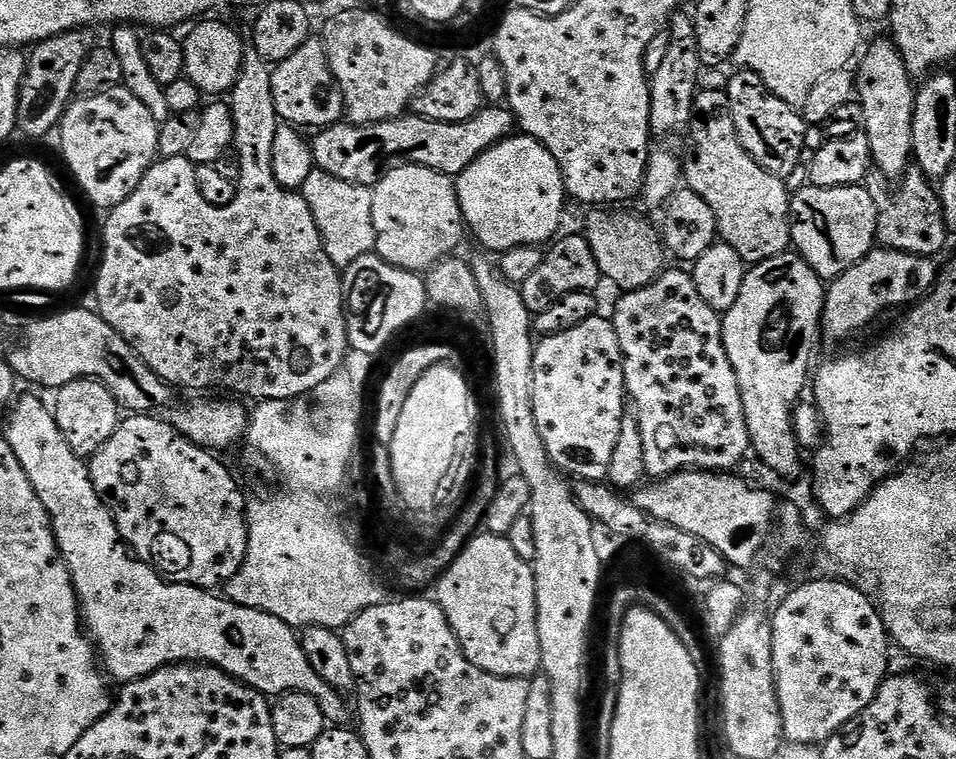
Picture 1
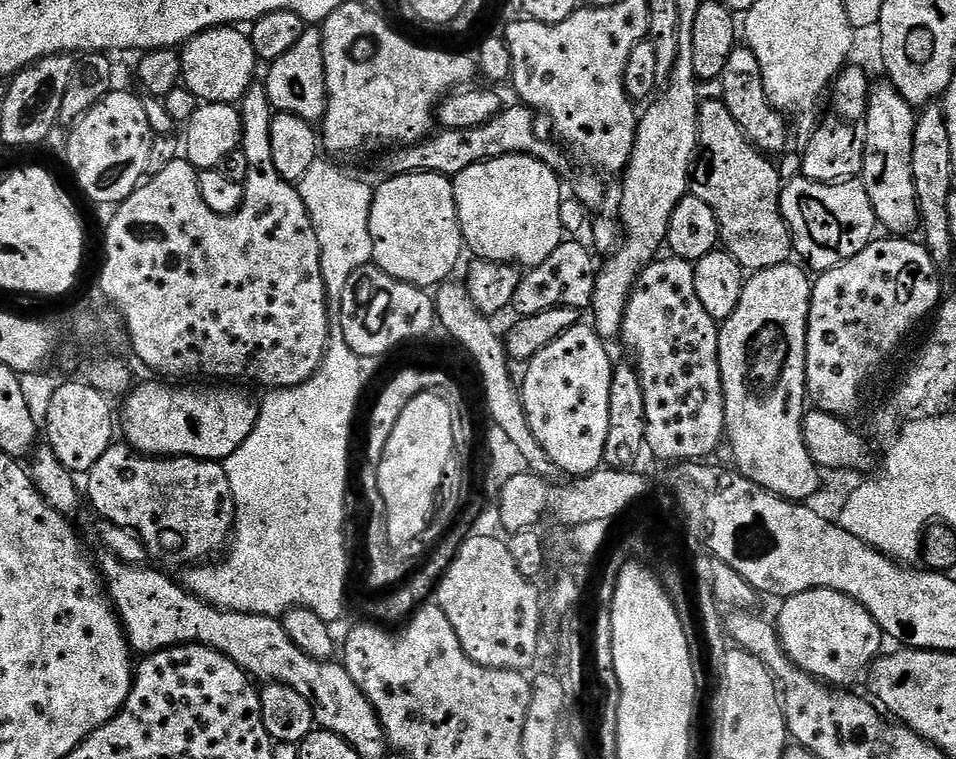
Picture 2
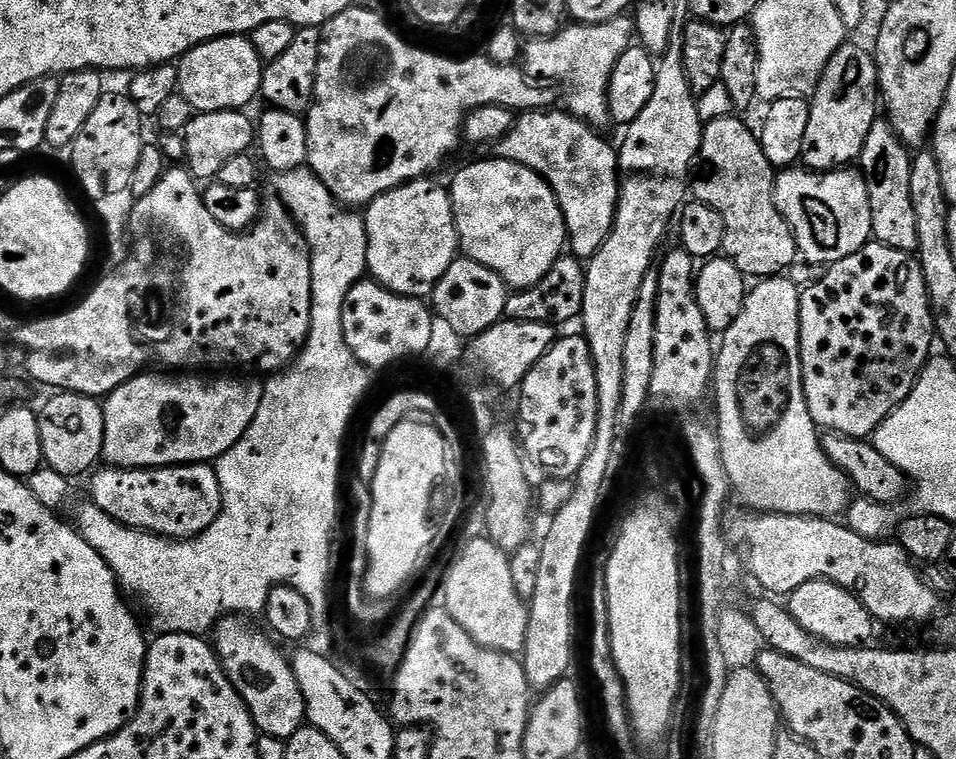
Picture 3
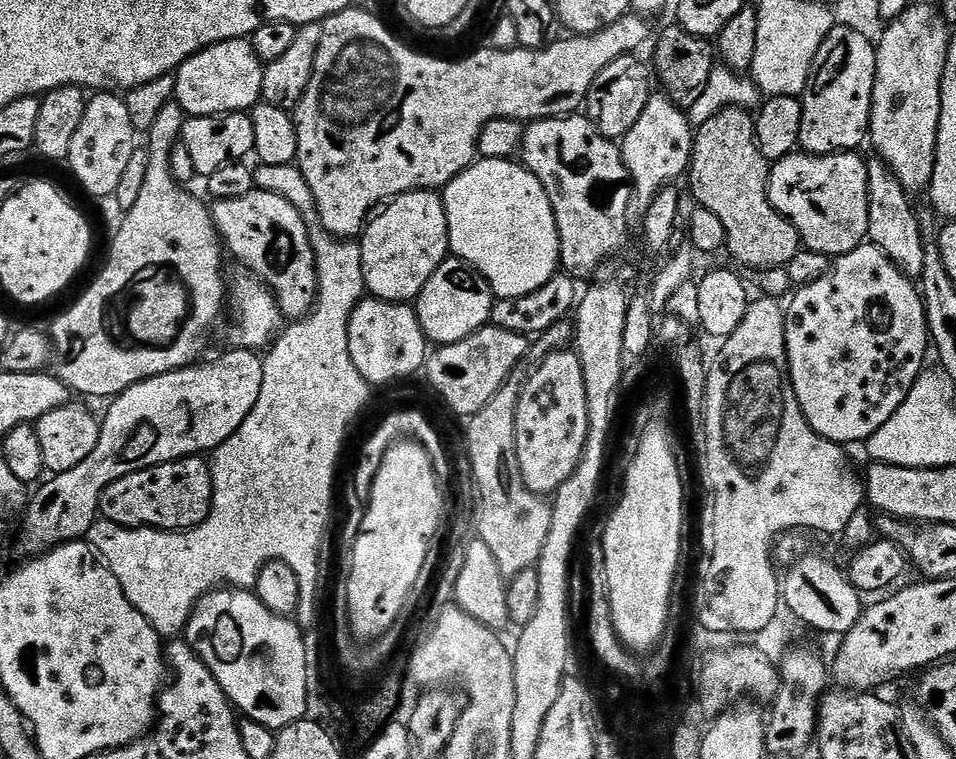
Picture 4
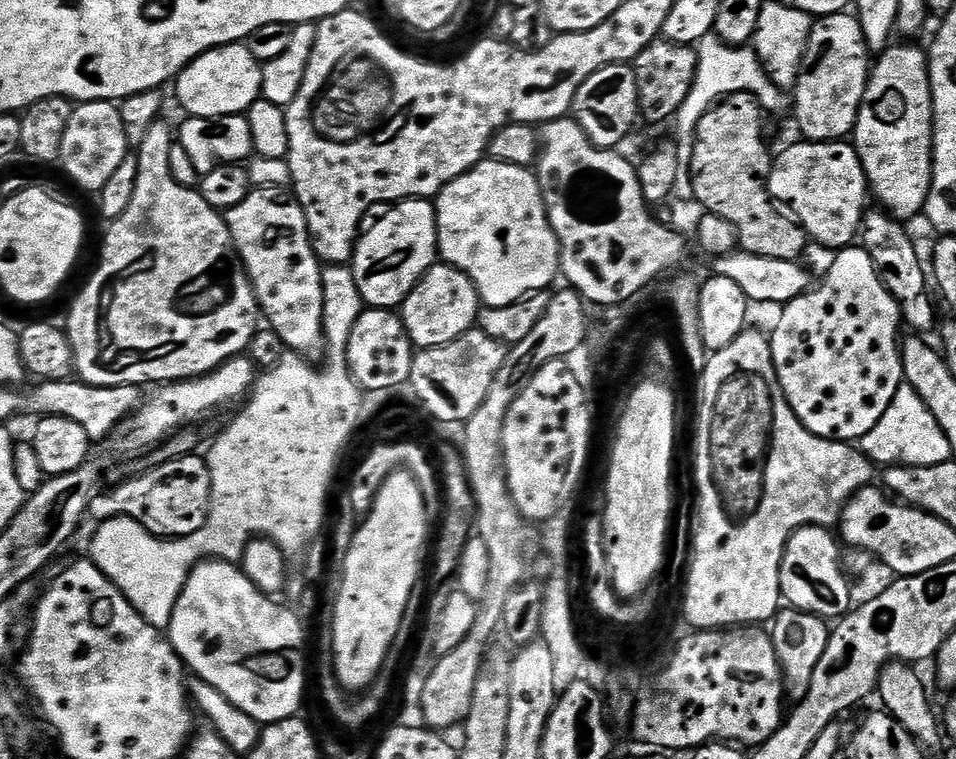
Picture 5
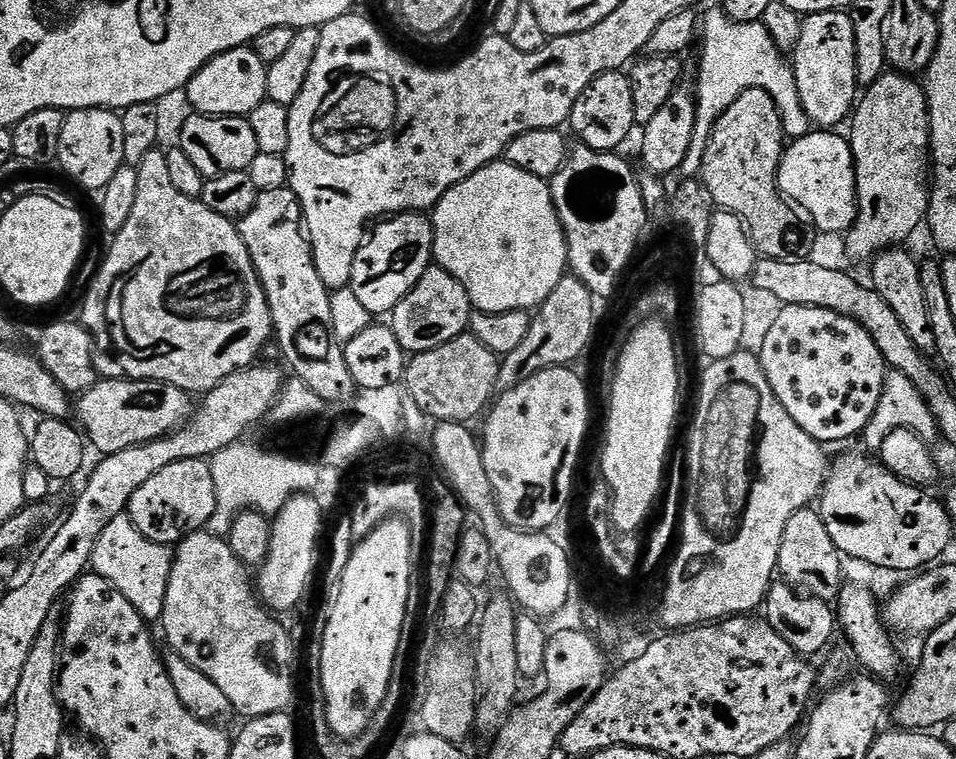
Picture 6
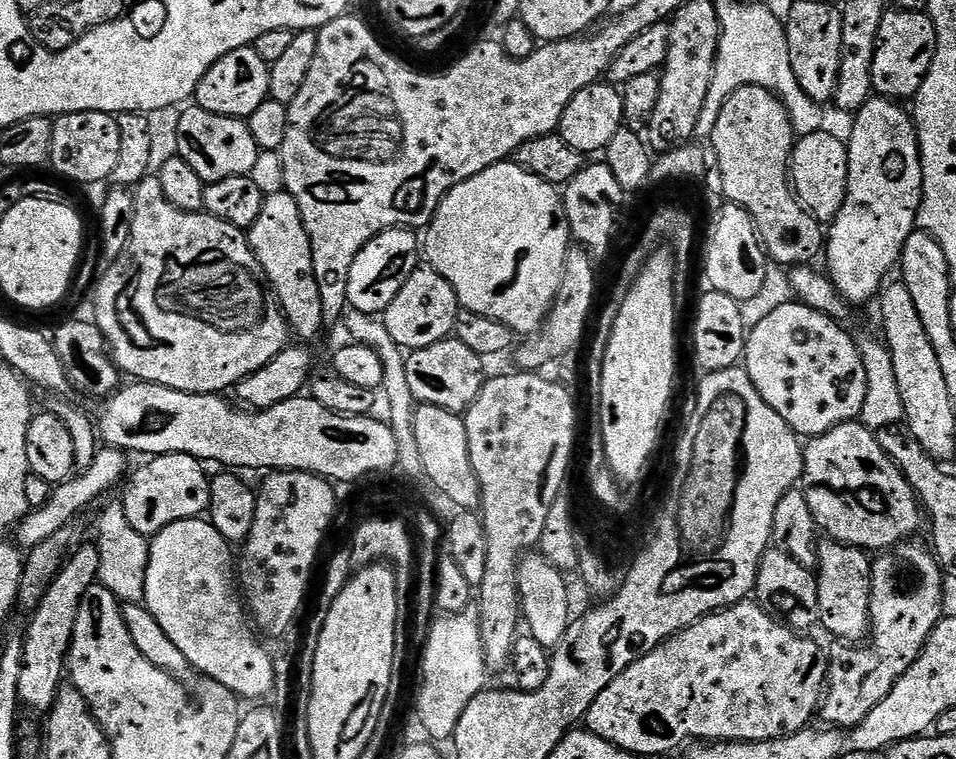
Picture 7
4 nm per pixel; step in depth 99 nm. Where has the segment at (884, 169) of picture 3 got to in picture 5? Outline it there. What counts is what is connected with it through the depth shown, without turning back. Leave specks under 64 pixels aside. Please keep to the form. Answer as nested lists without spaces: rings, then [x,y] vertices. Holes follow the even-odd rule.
[[[869,211],[864,217],[862,225],[862,246],[872,256],[885,286],[900,304],[905,323],[912,326],[911,331],[916,334],[928,334],[936,324],[936,308],[932,305],[932,296],[928,293],[930,276],[926,271],[926,264],[920,261],[916,253],[916,244],[907,232],[905,225],[895,216],[883,211]]]

